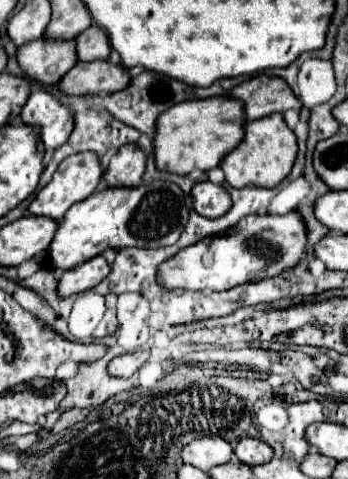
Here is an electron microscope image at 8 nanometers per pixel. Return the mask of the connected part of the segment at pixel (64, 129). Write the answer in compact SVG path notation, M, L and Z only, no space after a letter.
M35 90L21 110L21 122L41 130L41 140L49 152L67 142L73 130L73 112L59 104L51 94Z

